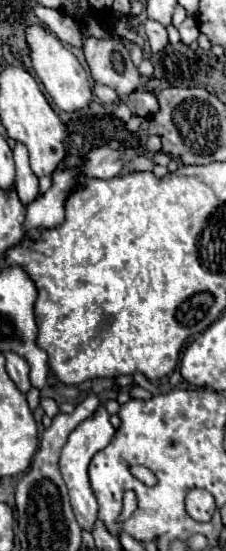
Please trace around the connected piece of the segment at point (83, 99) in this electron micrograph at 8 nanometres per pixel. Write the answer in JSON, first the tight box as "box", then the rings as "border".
{"box":[26,25,92,111],"border":[[[28,25],[26,27],[26,47],[30,51],[30,59],[32,59],[32,67],[36,75],[40,77],[40,81],[44,83],[44,89],[48,91],[48,95],[54,99],[54,103],[62,111],[76,111],[76,109],[88,107],[92,99],[90,79],[86,71],[82,69],[78,57],[72,51],[68,51],[68,47],[56,37],[56,33],[52,33],[50,29],[42,25]]]}

